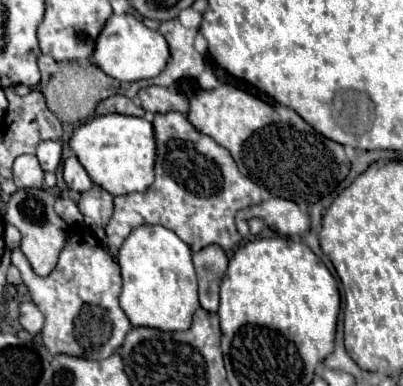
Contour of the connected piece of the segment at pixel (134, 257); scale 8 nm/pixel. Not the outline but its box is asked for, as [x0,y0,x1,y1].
[118,225,200,331]

